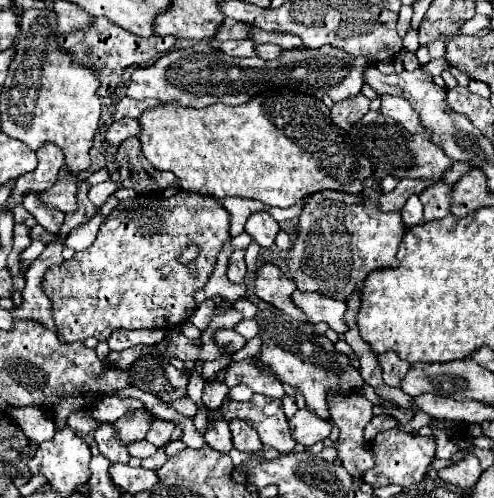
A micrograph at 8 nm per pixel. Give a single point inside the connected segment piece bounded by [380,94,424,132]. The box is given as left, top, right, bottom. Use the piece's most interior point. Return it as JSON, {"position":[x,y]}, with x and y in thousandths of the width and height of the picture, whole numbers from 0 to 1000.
{"position":[798,213]}

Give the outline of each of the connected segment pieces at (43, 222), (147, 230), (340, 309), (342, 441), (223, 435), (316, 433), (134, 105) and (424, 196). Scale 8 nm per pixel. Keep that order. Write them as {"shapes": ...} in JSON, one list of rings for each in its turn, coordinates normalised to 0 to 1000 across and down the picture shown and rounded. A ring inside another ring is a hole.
{"shapes":[[[[69,386],[57,390],[57,394],[49,398],[45,414],[73,438],[73,446],[77,446],[81,454],[89,454],[89,462],[97,462],[97,466],[105,466],[105,470],[121,466],[121,454],[126,454],[126,446],[130,446],[130,430],[117,426],[117,422],[93,418],[93,414],[81,406],[81,390],[69,390]]],[[[364,386],[364,402],[356,390],[356,398],[340,398],[332,414],[312,422],[239,414],[202,454],[182,498],[154,506],[117,538],[101,534],[85,558],[89,590],[105,606],[113,675],[142,691],[182,675],[219,683],[239,659],[324,659],[336,667],[360,659],[393,631],[393,590],[413,578],[441,506],[466,482],[462,458],[466,434],[429,394]],[[385,486],[405,494],[405,514],[389,530],[368,534],[360,514]],[[154,530],[166,530],[174,550],[158,546],[154,554]]],[[[599,582],[591,598],[632,651],[660,647],[684,671],[704,667],[704,651],[696,643],[704,614],[696,606],[684,606],[684,602],[672,602],[660,594],[644,594],[636,586],[607,586],[607,582]]],[[[717,787],[709,795],[668,791],[668,831],[672,831],[672,847],[688,859],[688,876],[680,888],[684,920],[692,924],[692,936],[704,944],[709,956],[733,960],[745,940],[757,940],[753,908],[745,900],[745,888],[737,884],[737,855],[753,843],[753,811],[729,787]]],[[[445,823],[437,827],[425,827],[429,839],[433,839],[433,851],[421,855],[421,867],[413,871],[417,880],[417,892],[441,908],[453,908],[462,912],[470,904],[470,876],[466,876],[466,859],[462,859],[462,847],[449,843],[449,831]]],[[[619,819],[603,823],[583,847],[587,847],[591,880],[611,896],[632,896],[640,888],[652,888],[656,880],[668,876],[672,863],[672,851],[664,843],[644,839],[636,827]]],[[[247,197],[239,209],[235,209],[235,229],[231,229],[231,241],[247,241],[247,237],[279,237],[287,233],[291,221],[308,221],[324,213],[320,201],[271,201],[271,197]]],[[[883,365],[883,369],[874,369],[850,386],[850,406],[858,410],[854,446],[891,442],[891,438],[907,434],[911,386],[915,386],[915,373],[899,369],[899,365]]]]}

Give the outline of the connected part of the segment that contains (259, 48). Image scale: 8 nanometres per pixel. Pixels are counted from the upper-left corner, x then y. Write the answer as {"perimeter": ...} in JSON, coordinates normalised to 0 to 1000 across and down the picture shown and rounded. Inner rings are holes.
{"perimeter":[[[518,88],[518,108],[538,120],[559,120],[571,108],[571,96],[551,92],[551,88]]]}

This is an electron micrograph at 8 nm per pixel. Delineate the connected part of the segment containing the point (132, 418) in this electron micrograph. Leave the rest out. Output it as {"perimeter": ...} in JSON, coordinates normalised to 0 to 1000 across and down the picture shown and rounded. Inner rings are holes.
{"perimeter":[[[275,823],[275,827],[259,827],[255,835],[239,839],[231,859],[235,859],[235,880],[243,884],[243,892],[259,896],[271,892],[275,884],[291,884],[300,859],[308,847],[308,831],[300,823]]]}

